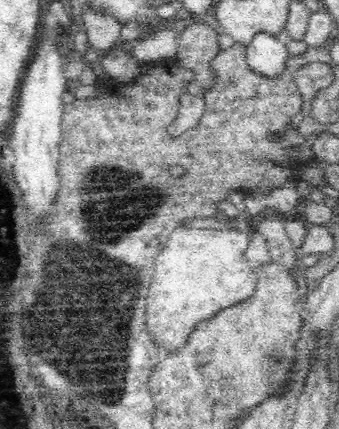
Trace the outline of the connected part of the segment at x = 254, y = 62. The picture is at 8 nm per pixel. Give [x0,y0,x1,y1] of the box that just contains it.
[244,33,290,80]

